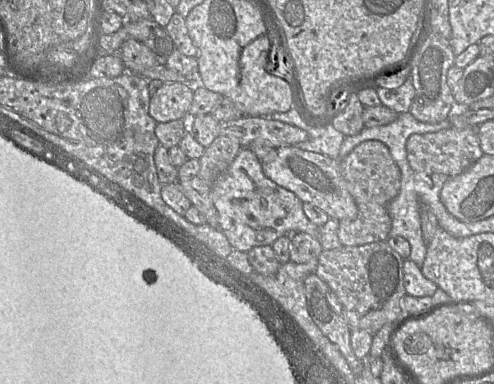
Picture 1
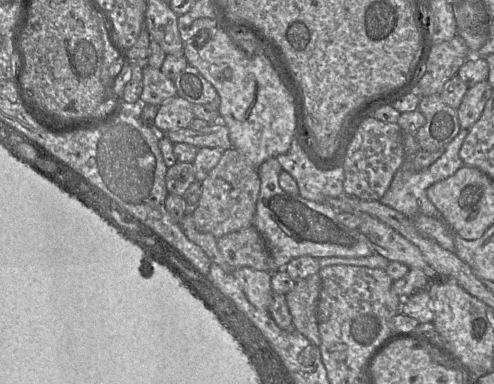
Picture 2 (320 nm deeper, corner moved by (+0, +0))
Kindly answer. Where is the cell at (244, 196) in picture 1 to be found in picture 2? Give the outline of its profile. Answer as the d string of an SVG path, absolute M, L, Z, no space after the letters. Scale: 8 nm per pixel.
M276 157L265 160L258 168L260 192L256 203L256 211L252 225L265 239L277 269L297 257L308 255L315 258L323 257L364 257L374 253L369 240L358 229L351 229L338 220L337 211L327 203L315 202L284 191L279 184L282 166Z

